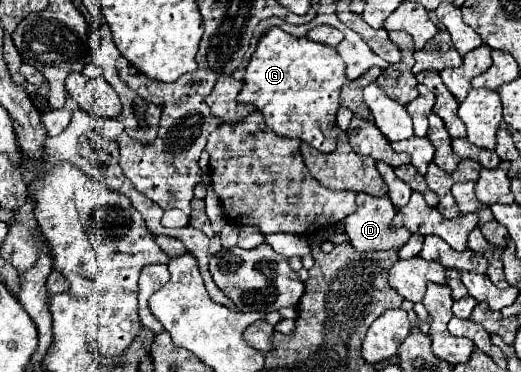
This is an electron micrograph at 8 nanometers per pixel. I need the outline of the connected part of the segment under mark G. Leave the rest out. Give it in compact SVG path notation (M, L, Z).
M271 27L259 39L249 59L237 101L261 111L267 127L275 135L297 137L319 153L331 153L337 139L333 127L339 109L339 91L345 83L345 63L333 47L309 41L307 37L293 37L279 27Z

